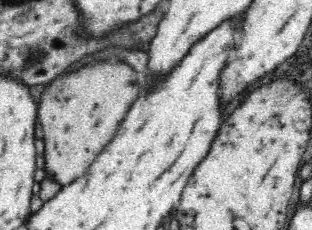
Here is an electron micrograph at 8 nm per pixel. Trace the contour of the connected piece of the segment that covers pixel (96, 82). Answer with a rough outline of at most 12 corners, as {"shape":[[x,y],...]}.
{"shape":[[120,60],[51,82],[37,110],[46,178],[85,174],[137,96]]}

